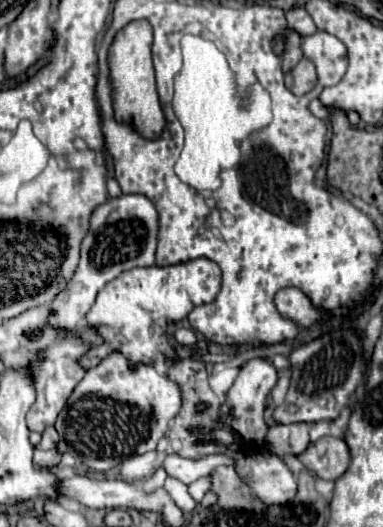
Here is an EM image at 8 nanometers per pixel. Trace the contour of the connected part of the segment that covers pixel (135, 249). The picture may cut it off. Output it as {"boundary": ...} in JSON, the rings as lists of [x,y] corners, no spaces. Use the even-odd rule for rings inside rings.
{"boundary":[[[122,195],[118,199],[108,199],[100,205],[90,219],[90,231],[82,241],[80,265],[74,277],[68,281],[66,289],[52,303],[54,315],[50,325],[56,329],[76,329],[84,315],[94,305],[98,291],[116,279],[122,271],[134,267],[154,265],[156,255],[156,235],[158,235],[158,213],[152,201],[144,195]]]}

